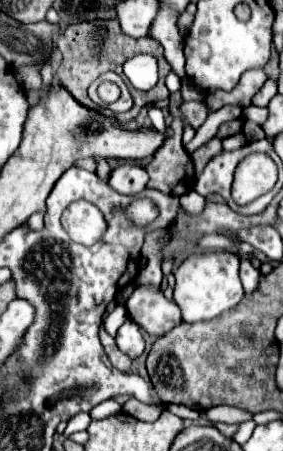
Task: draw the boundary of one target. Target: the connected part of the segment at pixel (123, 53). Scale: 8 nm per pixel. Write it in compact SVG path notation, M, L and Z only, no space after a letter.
M110 19L110 21L86 21L86 23L70 25L70 27L66 29L66 33L62 33L62 35L58 37L56 45L58 45L58 49L62 51L62 63L60 63L58 71L56 71L56 79L58 79L58 83L60 83L78 103L82 103L82 105L88 107L88 109L96 109L96 107L98 107L98 105L94 105L94 103L88 99L88 95L86 95L88 83L96 81L96 79L98 79L98 73L106 73L106 71L112 71L112 69L120 71L122 65L124 65L124 61L126 61L130 55L134 55L134 53L150 53L150 55L154 55L154 57L158 59L159 81L157 85L148 92L136 91L134 87L130 87L130 95L134 97L134 105L132 105L130 111L126 111L126 113L112 113L112 111L108 111L108 109L100 109L102 115L114 117L114 119L116 119L118 123L122 123L122 125L128 123L128 121L132 121L142 107L156 103L169 96L169 90L166 85L164 85L164 77L168 75L170 65L168 65L168 61L164 59L162 45L158 45L158 41L154 41L154 39L146 39L146 37L144 37L144 39L132 39L132 37L128 37L128 35L122 35L120 25L118 25L116 19Z

